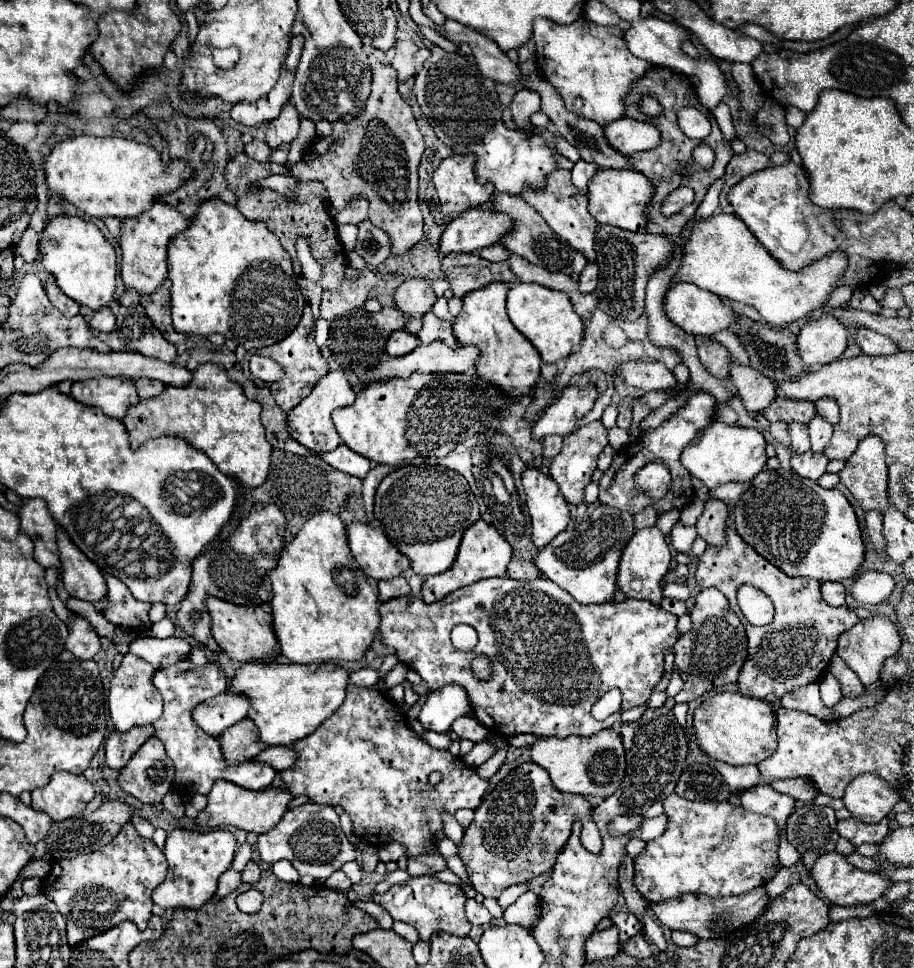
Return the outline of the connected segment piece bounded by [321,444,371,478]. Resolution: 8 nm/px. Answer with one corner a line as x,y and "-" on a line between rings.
345,444
337,446
333,452
321,454
321,458
325,462
329,462
333,468
337,468
337,470
341,470
345,474
357,476
357,478
365,478
367,472
371,470
371,462
367,458
363,458
361,454
353,452
351,448
347,448

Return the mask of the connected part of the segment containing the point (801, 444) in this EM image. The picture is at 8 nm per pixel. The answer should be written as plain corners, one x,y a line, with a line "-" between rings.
791,422
789,424
789,436
791,436
791,448
795,454
803,454
809,450
809,430
807,424

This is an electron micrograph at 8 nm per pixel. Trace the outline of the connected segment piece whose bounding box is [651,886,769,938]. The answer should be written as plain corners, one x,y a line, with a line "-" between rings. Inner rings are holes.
759,886
747,894
735,896
731,900
713,900
709,896
679,896
673,900
665,900
661,904
651,904
651,908
653,908
655,916
669,928
689,930
697,938
713,938
725,930
735,930
739,926
749,924
749,920
755,920
763,912
765,904
769,904
769,896
765,894
765,888
-
725,922
729,922
729,924
725,924

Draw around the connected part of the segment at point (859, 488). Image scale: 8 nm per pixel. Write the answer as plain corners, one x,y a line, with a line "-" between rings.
867,436
839,472
841,482
849,488
863,510
885,512
887,500
887,462
885,444
879,436

